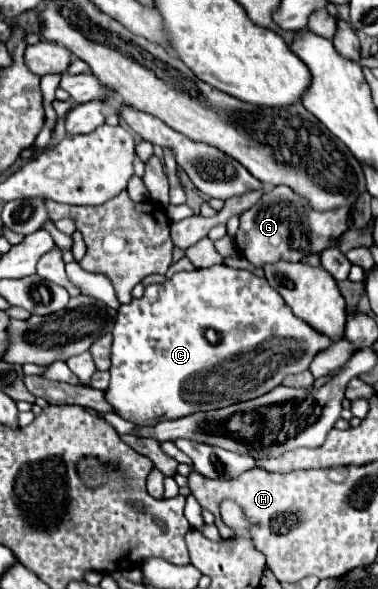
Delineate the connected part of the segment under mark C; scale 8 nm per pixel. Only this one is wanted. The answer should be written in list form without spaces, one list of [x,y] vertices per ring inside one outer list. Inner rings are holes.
[[[213,265],[209,269],[193,269],[189,273],[177,273],[171,279],[167,279],[161,285],[149,285],[145,287],[145,295],[141,299],[133,299],[127,305],[119,307],[119,315],[113,327],[113,347],[111,347],[111,383],[105,391],[105,401],[113,407],[113,411],[125,419],[131,421],[135,425],[155,425],[157,421],[175,421],[177,417],[189,417],[189,413],[199,413],[199,411],[209,411],[209,409],[219,409],[225,405],[235,405],[241,401],[249,401],[255,397],[261,397],[265,393],[269,393],[271,389],[275,389],[277,385],[281,385],[285,375],[291,373],[301,373],[309,367],[309,363],[313,361],[315,353],[325,351],[325,347],[329,347],[331,341],[323,335],[317,333],[317,329],[305,325],[305,321],[301,321],[299,317],[293,315],[293,311],[285,305],[285,301],[275,293],[275,289],[261,277],[253,275],[251,271],[243,271],[243,269],[231,269],[227,265]],[[213,329],[217,333],[217,343],[209,343],[205,339],[205,331]]]

